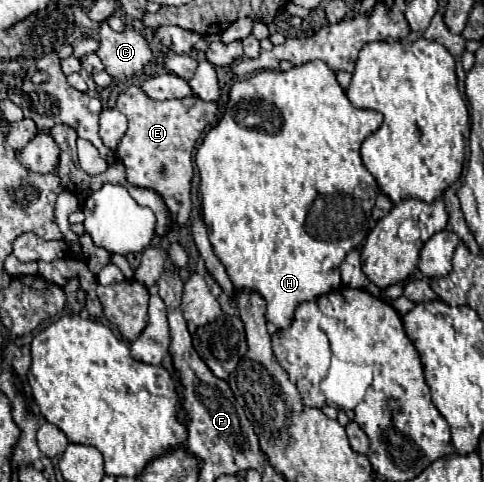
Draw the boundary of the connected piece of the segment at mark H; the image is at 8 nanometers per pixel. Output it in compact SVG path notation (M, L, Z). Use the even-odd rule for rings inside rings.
M315 60L315 62L307 62L303 66L295 66L287 72L259 70L253 76L235 82L229 90L229 100L227 100L227 106L225 106L225 114L221 116L221 120L213 128L207 130L201 146L197 148L195 164L197 164L199 174L201 174L199 190L201 190L203 220L205 220L207 232L209 232L211 246L215 248L215 254L223 262L223 266L225 266L225 270L227 270L227 274L229 274L235 288L239 288L239 290L241 288L251 288L251 290L259 292L265 298L265 302L267 302L265 316L277 328L287 328L291 324L291 316L293 316L297 304L307 302L307 300L315 300L315 298L319 298L319 296L323 296L323 294L327 294L327 292L341 286L339 266L341 266L343 258L347 256L349 250L359 248L365 242L369 230L373 228L371 210L375 206L375 196L379 194L379 188L377 188L375 178L369 174L369 170L361 162L359 146L371 132L375 132L379 128L381 122L383 122L381 112L355 108L349 102L345 90L335 80L335 72L325 62Z

